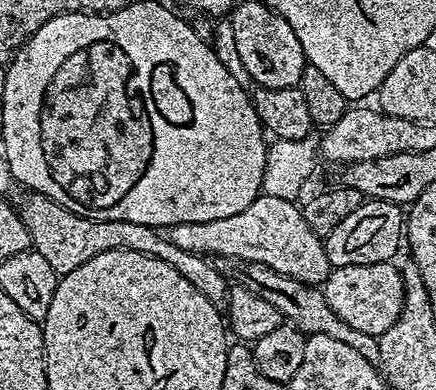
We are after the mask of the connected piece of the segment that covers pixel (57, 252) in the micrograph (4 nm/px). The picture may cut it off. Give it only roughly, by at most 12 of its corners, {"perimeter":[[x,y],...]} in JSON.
{"perimeter":[[27,191],[19,218],[58,277],[104,250],[168,262],[212,306],[221,267],[140,222],[93,220]]}

